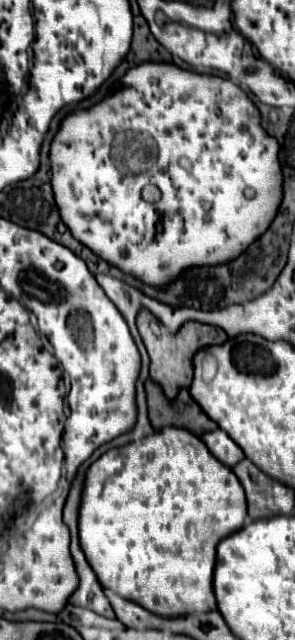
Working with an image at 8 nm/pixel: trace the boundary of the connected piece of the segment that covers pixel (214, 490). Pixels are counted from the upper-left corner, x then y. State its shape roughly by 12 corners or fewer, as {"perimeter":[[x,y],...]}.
{"perimeter":[[182,428],[106,452],[80,546],[152,614],[216,610],[236,474]]}

